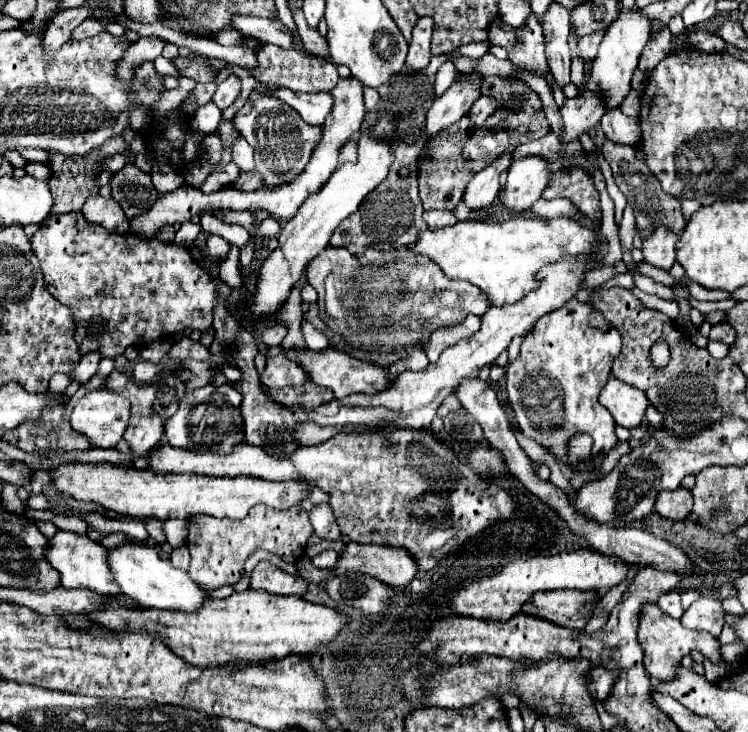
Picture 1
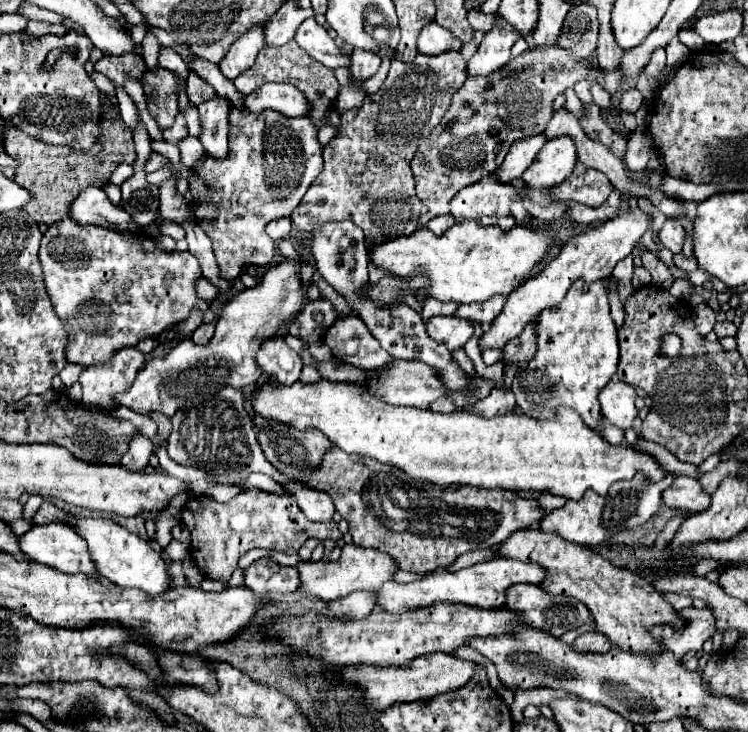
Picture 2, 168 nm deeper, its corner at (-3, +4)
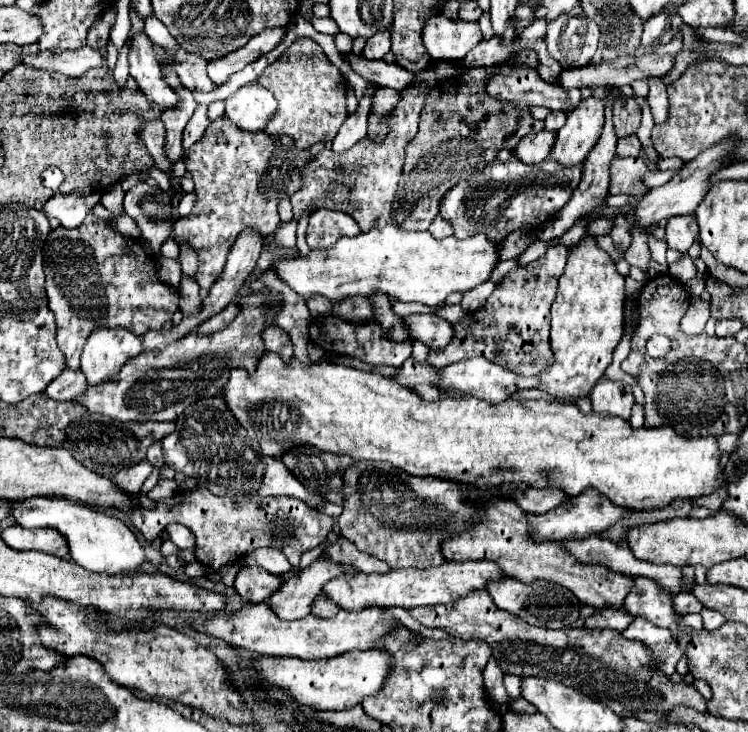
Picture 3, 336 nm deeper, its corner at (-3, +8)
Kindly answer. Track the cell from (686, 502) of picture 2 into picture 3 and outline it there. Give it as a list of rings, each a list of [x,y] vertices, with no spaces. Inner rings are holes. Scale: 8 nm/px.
[[[720,488],[720,490],[716,490],[714,494],[708,494],[708,498],[700,498],[700,500],[694,500],[694,502],[696,502],[698,506],[700,506],[700,504],[706,504],[708,510],[718,512],[718,510],[722,508],[722,504],[726,502],[726,498],[728,498],[728,490],[726,490],[726,488]]]

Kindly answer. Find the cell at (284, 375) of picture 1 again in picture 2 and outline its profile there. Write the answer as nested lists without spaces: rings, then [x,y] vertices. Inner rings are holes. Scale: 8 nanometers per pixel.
[[[272,336],[268,338],[256,356],[262,372],[280,386],[290,386],[298,382],[300,372],[302,372],[302,360],[298,352],[294,352],[282,336]]]

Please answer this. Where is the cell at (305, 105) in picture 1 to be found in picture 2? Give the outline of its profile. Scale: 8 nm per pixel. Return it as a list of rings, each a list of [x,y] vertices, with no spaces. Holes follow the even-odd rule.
[[[284,82],[262,84],[258,90],[246,94],[244,104],[250,112],[262,112],[268,108],[268,110],[282,112],[286,116],[308,116],[310,114],[310,102],[306,94]]]

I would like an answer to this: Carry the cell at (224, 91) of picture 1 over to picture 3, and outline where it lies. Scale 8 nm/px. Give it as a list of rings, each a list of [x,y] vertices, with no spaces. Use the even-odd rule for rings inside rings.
[[[198,106],[196,112],[194,112],[194,116],[190,118],[190,122],[186,124],[184,134],[182,134],[182,146],[184,146],[184,150],[188,150],[194,142],[198,142],[202,138],[202,134],[204,134],[204,130],[206,130],[208,124],[210,124],[210,120],[208,120],[206,110],[202,106]]]

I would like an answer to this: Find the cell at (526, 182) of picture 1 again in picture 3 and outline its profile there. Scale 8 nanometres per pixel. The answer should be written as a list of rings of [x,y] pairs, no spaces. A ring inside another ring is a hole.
[[[590,96],[582,100],[566,124],[558,130],[558,138],[550,158],[558,158],[562,166],[576,166],[584,162],[588,152],[594,148],[604,126],[604,100]]]

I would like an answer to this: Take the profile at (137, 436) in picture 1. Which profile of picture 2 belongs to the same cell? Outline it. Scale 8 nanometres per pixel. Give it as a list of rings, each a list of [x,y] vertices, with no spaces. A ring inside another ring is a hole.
[[[136,434],[136,436],[132,436],[132,440],[128,444],[128,450],[122,456],[120,464],[126,466],[132,472],[140,472],[148,464],[150,454],[152,454],[152,442],[150,442],[150,438],[146,438],[142,434]]]

